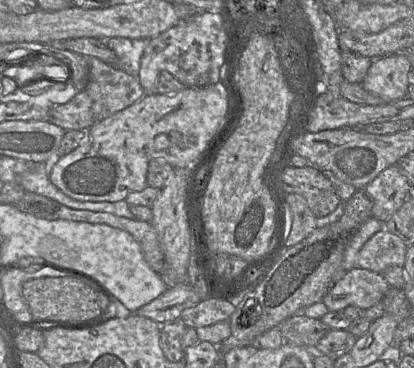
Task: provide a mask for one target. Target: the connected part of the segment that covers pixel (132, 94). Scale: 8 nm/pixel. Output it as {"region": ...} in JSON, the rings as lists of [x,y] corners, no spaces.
{"region":[[[88,57],[88,64],[89,81],[85,90],[92,101],[95,122],[129,107],[145,95],[138,76],[133,77],[96,57]]]}

